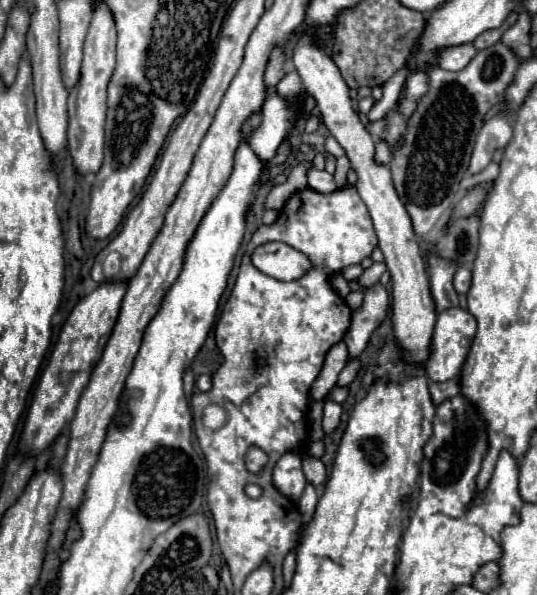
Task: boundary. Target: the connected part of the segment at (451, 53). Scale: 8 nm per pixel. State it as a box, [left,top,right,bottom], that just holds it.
[440,43,478,71]

